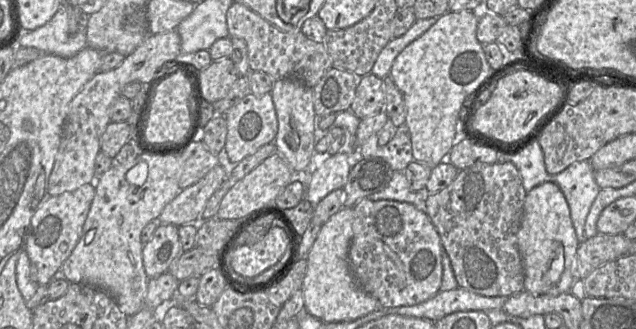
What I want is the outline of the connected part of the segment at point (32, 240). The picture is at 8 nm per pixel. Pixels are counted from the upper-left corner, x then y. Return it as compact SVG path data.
M95 181L87 183L74 191L57 196L47 196L35 210L26 243L26 252L32 263L38 268L40 285L48 285L54 274L71 255L83 231L83 226L95 196Z

